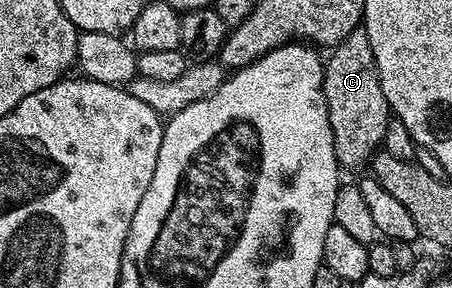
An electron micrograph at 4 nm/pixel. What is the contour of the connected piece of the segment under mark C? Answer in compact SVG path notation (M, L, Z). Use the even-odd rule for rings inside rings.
M364 27L353 30L330 51L325 63L324 100L327 102L338 163L345 167L370 161L384 143L391 113L389 103L383 97L374 51Z

